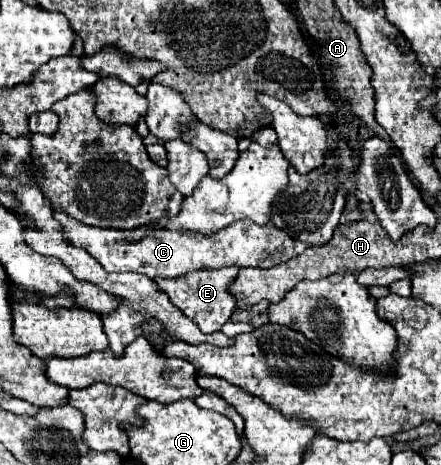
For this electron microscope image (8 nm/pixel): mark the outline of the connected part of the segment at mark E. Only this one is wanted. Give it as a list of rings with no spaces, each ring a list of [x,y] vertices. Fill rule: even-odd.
[[[222,267],[216,271],[192,271],[190,275],[182,275],[176,279],[154,279],[156,285],[160,287],[160,291],[164,291],[172,305],[178,307],[188,319],[192,319],[200,331],[204,333],[214,333],[220,331],[220,327],[230,319],[236,299],[232,297],[232,293],[228,291],[228,287],[232,285],[232,281],[236,279],[240,267]]]

